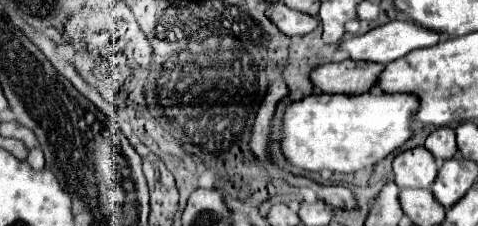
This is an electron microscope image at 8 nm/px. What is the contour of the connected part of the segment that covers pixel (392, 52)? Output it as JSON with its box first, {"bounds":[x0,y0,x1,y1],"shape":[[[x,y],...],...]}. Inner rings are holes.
{"bounds":[339,19,447,65],"shape":[[[403,19],[403,21],[389,21],[387,25],[381,25],[377,29],[371,29],[369,33],[361,35],[361,37],[353,37],[353,39],[345,39],[339,43],[341,49],[349,51],[349,57],[353,61],[373,61],[373,63],[381,63],[387,65],[403,55],[407,55],[413,49],[421,49],[421,47],[431,47],[437,45],[439,41],[445,41],[447,35],[441,33],[427,33],[427,29],[419,29],[419,25],[411,25],[411,21]]]}

